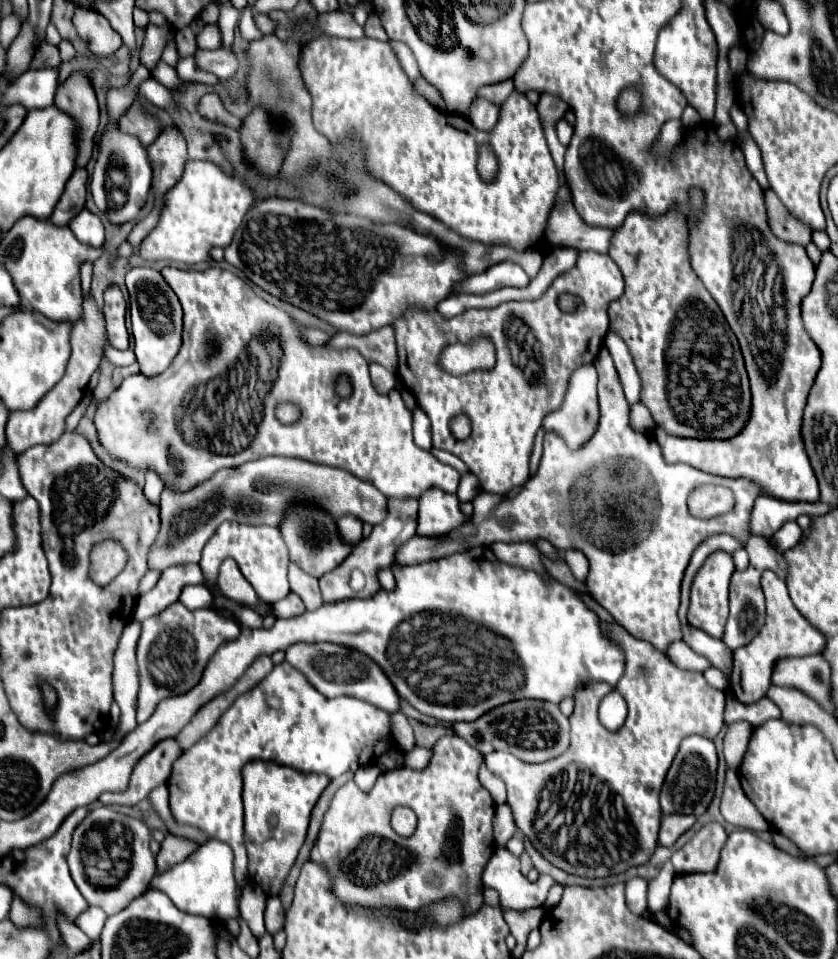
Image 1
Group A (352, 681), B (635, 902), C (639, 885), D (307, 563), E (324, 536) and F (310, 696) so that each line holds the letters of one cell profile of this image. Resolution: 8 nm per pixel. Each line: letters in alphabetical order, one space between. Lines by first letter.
A
B C
D E
F

